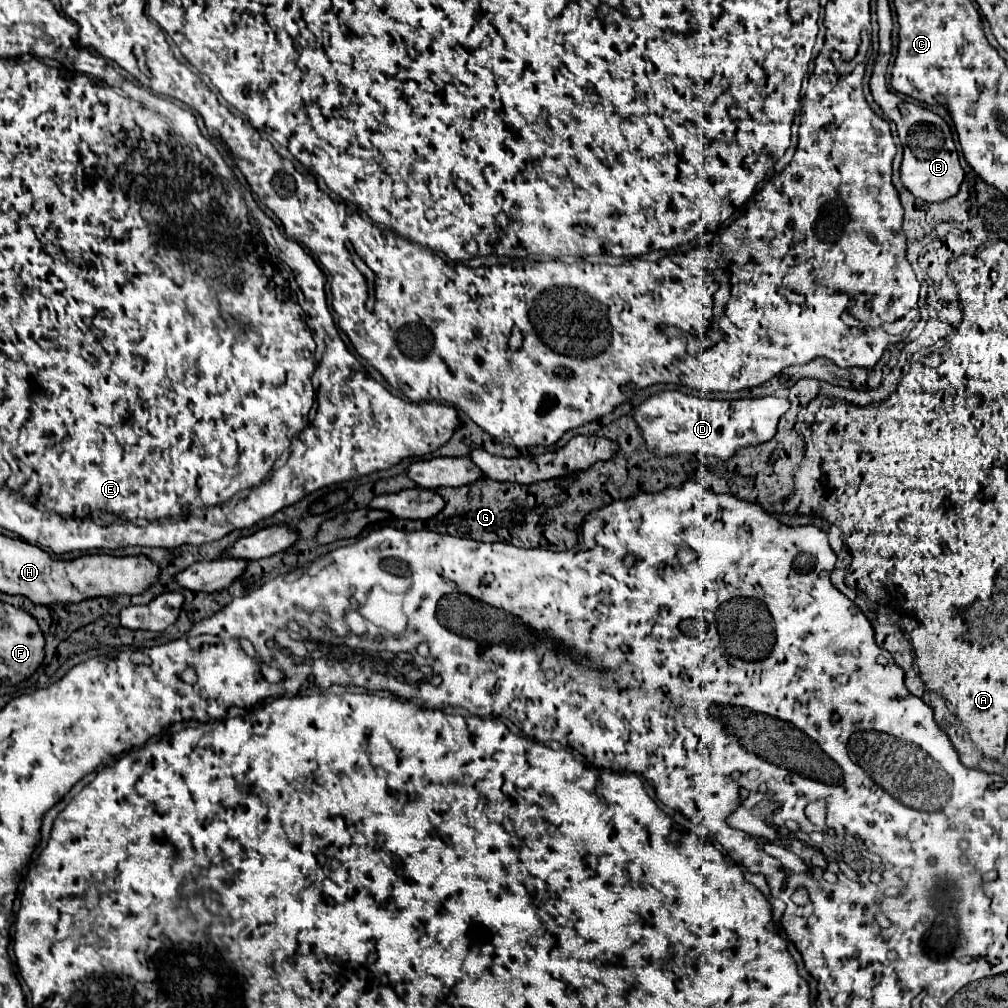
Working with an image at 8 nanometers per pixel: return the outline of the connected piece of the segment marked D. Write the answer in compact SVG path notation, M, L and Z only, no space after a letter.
M665 390L659 392L645 402L641 402L633 418L639 424L645 444L649 450L655 450L657 456L671 456L671 454L709 454L717 456L721 460L727 460L735 454L741 446L755 446L771 440L777 430L779 418L789 410L789 400L779 396L765 396L765 398L753 398L753 400L707 400L691 394L681 394L677 390Z

